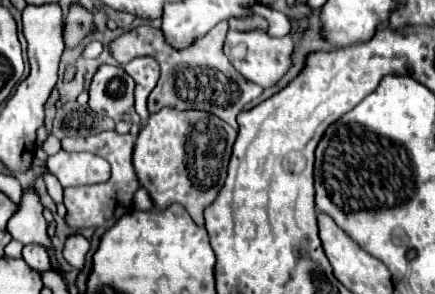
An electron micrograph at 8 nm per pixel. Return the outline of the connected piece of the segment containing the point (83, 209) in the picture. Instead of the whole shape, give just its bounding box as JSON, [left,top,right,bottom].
[61,131,139,231]

